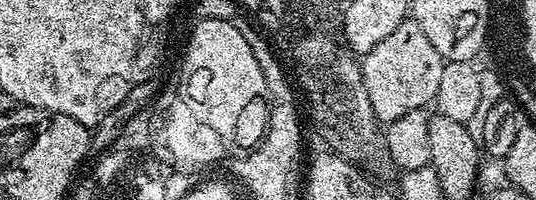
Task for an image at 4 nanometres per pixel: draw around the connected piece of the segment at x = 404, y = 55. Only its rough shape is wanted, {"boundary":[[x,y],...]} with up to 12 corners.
{"boundary":[[415,19],[361,56],[373,114],[426,109],[444,63]]}

